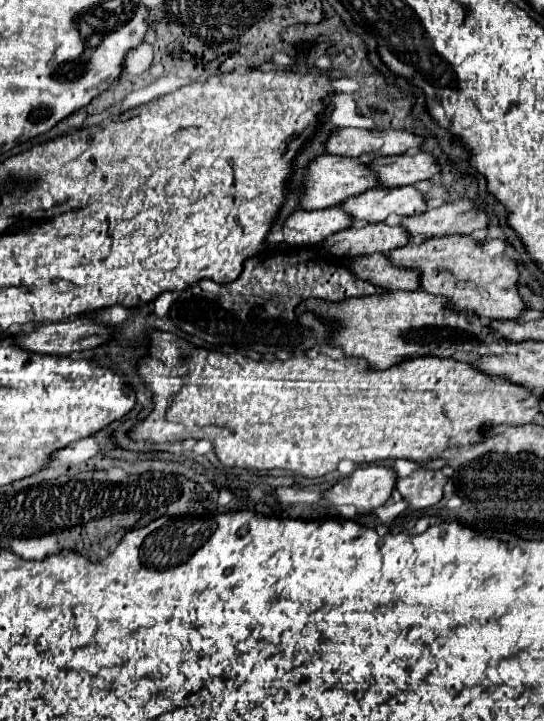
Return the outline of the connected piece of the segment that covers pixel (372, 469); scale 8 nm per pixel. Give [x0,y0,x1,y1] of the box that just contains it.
[323,465,397,513]

